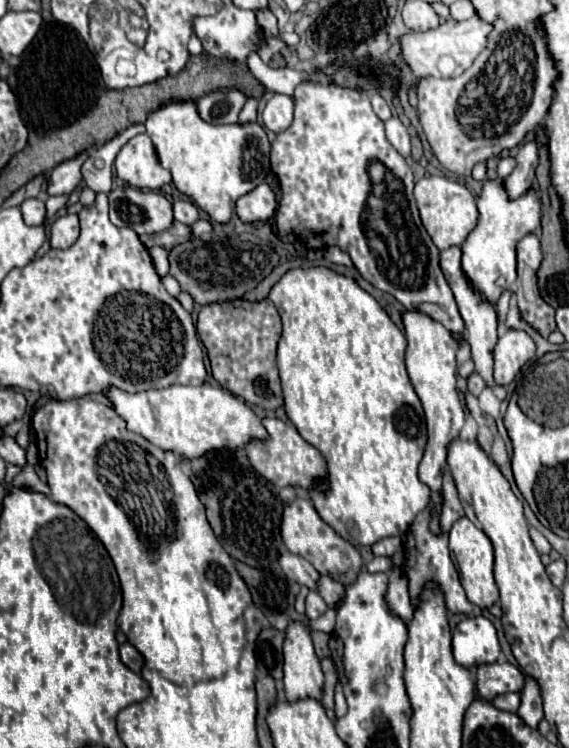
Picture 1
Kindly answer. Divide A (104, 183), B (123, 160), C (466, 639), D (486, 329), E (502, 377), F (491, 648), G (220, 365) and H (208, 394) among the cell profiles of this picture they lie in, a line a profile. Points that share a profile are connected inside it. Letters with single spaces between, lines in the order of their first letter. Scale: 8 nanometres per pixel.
A
B
C F
D
E
G
H

